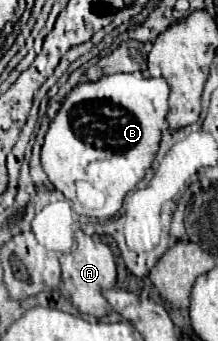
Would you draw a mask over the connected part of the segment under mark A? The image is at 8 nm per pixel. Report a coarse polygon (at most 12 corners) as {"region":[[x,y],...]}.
{"region":[[79,230],[61,256],[63,286],[79,312],[107,316],[101,292],[117,282],[115,260],[97,235]]}

